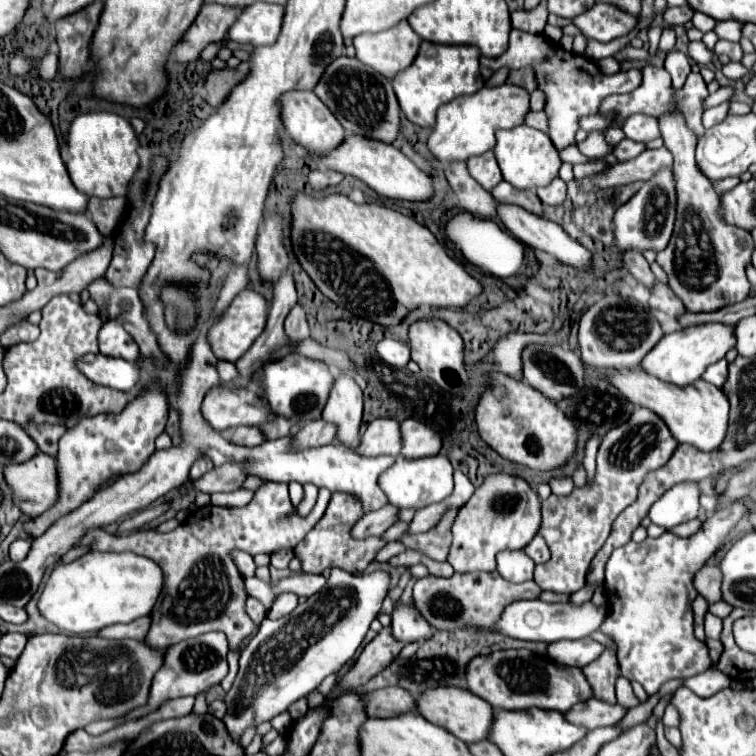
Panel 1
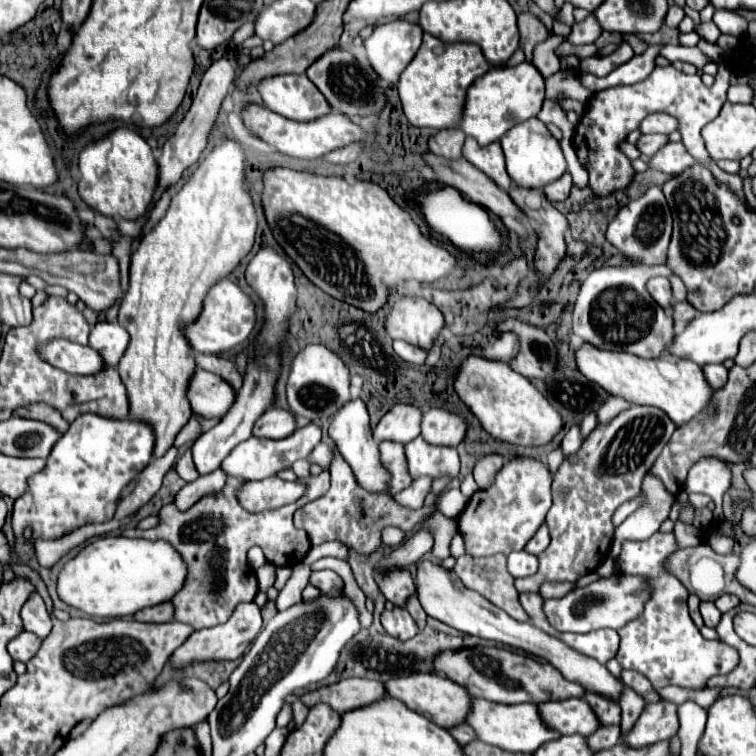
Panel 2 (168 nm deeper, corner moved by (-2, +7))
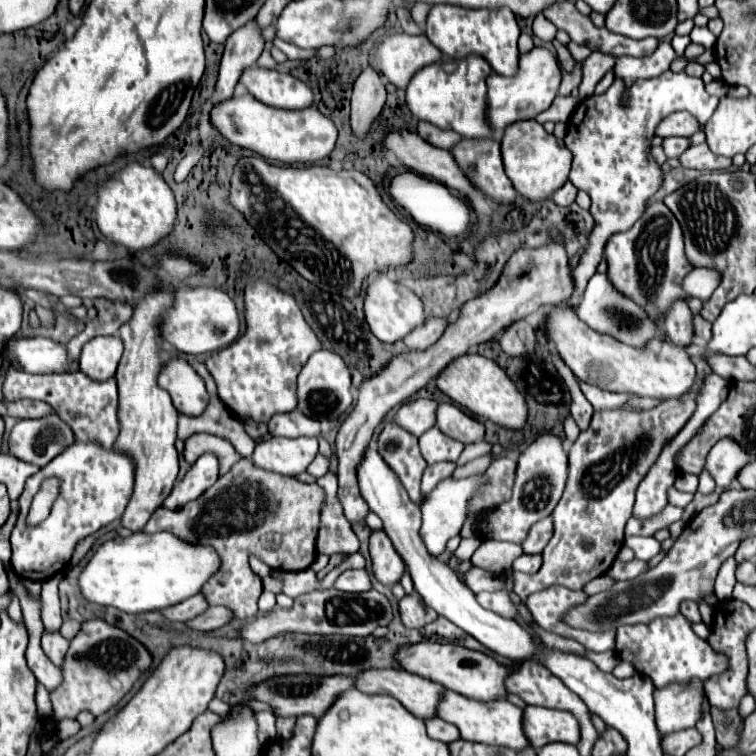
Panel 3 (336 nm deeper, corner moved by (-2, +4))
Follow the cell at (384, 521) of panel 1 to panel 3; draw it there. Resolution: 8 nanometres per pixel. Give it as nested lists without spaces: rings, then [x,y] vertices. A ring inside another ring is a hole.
[[[447,462],[427,466],[425,474],[423,474],[423,482],[421,482],[421,496],[425,498],[435,488],[435,484],[439,484],[447,476],[451,476],[453,470],[455,470],[455,464],[447,464]]]

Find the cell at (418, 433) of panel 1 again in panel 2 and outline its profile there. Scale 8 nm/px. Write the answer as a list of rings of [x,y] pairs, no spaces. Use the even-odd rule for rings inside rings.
[[[431,407],[423,415],[421,429],[423,429],[421,435],[425,441],[429,441],[433,445],[457,447],[467,433],[467,423],[459,415],[447,411],[447,409]]]

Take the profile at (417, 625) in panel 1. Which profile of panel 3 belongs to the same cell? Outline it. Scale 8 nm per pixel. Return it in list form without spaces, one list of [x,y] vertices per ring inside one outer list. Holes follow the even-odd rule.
[[[383,530],[371,534],[369,552],[371,552],[375,578],[385,586],[397,584],[401,580],[401,576],[405,574],[405,564],[403,564],[401,556],[395,552],[389,536]]]

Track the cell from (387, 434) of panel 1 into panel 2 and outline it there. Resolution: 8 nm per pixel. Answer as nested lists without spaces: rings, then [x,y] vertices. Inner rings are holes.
[[[395,405],[389,413],[383,415],[379,425],[373,431],[375,441],[397,441],[397,443],[409,443],[421,433],[421,421],[423,411],[417,405]]]

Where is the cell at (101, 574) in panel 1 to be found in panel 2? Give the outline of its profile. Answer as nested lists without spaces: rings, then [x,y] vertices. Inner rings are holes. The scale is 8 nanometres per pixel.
[[[115,535],[95,539],[75,559],[65,563],[57,591],[67,605],[91,617],[127,617],[145,607],[171,601],[177,589],[183,587],[185,577],[187,565],[183,565],[183,557],[167,541]]]

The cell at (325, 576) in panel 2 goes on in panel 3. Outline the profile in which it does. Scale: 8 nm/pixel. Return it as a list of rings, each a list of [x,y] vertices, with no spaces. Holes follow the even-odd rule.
[[[347,570],[335,580],[333,586],[337,590],[341,590],[341,592],[365,592],[365,590],[371,590],[371,582],[369,582],[369,576],[367,576],[365,570]]]

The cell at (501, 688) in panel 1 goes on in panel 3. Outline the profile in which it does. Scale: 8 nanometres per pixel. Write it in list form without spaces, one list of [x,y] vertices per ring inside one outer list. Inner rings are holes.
[[[431,642],[415,644],[415,648],[407,648],[407,652],[403,652],[403,668],[427,680],[435,680],[437,684],[443,684],[447,690],[463,694],[471,700],[481,700],[481,702],[505,700],[509,694],[505,686],[505,680],[511,674],[509,666],[499,664],[495,658],[483,652],[469,650],[457,644],[431,644]]]

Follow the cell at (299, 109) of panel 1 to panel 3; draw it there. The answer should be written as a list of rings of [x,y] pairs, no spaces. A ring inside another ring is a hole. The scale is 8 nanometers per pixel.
[[[247,68],[241,76],[241,84],[267,106],[283,108],[283,110],[301,110],[313,106],[313,92],[299,78],[267,70],[267,68]]]

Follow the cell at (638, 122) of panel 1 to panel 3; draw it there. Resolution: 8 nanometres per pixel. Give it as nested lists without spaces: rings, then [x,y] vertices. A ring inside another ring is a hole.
[[[673,112],[667,118],[663,118],[655,130],[657,136],[693,136],[699,130],[699,124],[695,124],[695,118],[687,112]]]

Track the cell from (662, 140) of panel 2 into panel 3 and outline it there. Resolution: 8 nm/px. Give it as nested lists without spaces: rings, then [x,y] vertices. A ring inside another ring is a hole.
[[[665,138],[661,146],[667,158],[679,158],[679,154],[689,148],[689,140],[687,138]]]

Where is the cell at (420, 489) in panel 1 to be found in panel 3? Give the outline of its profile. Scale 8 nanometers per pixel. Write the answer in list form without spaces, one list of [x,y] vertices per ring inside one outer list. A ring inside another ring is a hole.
[[[435,426],[429,428],[423,436],[419,436],[419,450],[429,466],[437,462],[456,462],[464,447],[464,444],[443,436]]]

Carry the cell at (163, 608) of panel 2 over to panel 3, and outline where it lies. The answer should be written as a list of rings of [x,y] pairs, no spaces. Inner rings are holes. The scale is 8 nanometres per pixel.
[[[193,596],[193,598],[187,598],[183,604],[177,604],[177,606],[171,606],[171,608],[165,608],[165,610],[159,610],[163,616],[167,616],[167,620],[171,622],[187,622],[195,616],[199,616],[199,612],[203,612],[207,608],[207,602],[203,600],[203,596]]]

